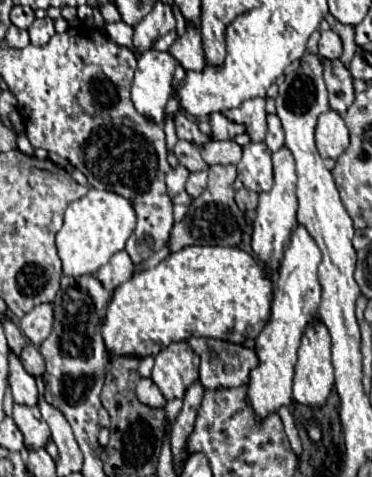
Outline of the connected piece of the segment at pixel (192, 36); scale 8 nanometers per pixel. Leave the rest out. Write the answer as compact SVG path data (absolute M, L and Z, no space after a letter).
M186 24L186 30L182 36L176 38L176 42L168 48L168 52L180 62L180 66L186 72L202 72L206 66L204 48L202 48L202 36L200 28L194 24Z

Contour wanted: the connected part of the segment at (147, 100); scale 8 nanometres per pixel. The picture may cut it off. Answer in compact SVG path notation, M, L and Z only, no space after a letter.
M148 50L138 56L138 70L132 82L134 108L154 124L164 124L166 102L172 92L176 60L168 52Z

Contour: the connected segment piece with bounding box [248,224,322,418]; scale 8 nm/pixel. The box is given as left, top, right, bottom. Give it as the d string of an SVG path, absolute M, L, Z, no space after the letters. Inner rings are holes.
M300 224L286 246L284 258L278 270L278 288L272 300L270 320L256 338L256 350L260 364L250 372L248 380L248 402L252 404L258 418L264 418L270 412L276 412L280 406L288 406L292 400L292 376L296 364L296 352L300 346L300 336L304 336L304 328L318 314L320 306L320 282L316 268L322 260L322 254L308 234L308 230Z

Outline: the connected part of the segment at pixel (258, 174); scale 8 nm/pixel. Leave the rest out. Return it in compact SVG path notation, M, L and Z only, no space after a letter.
M266 144L244 146L242 160L236 164L236 168L244 188L258 194L272 188L272 152L268 152Z

